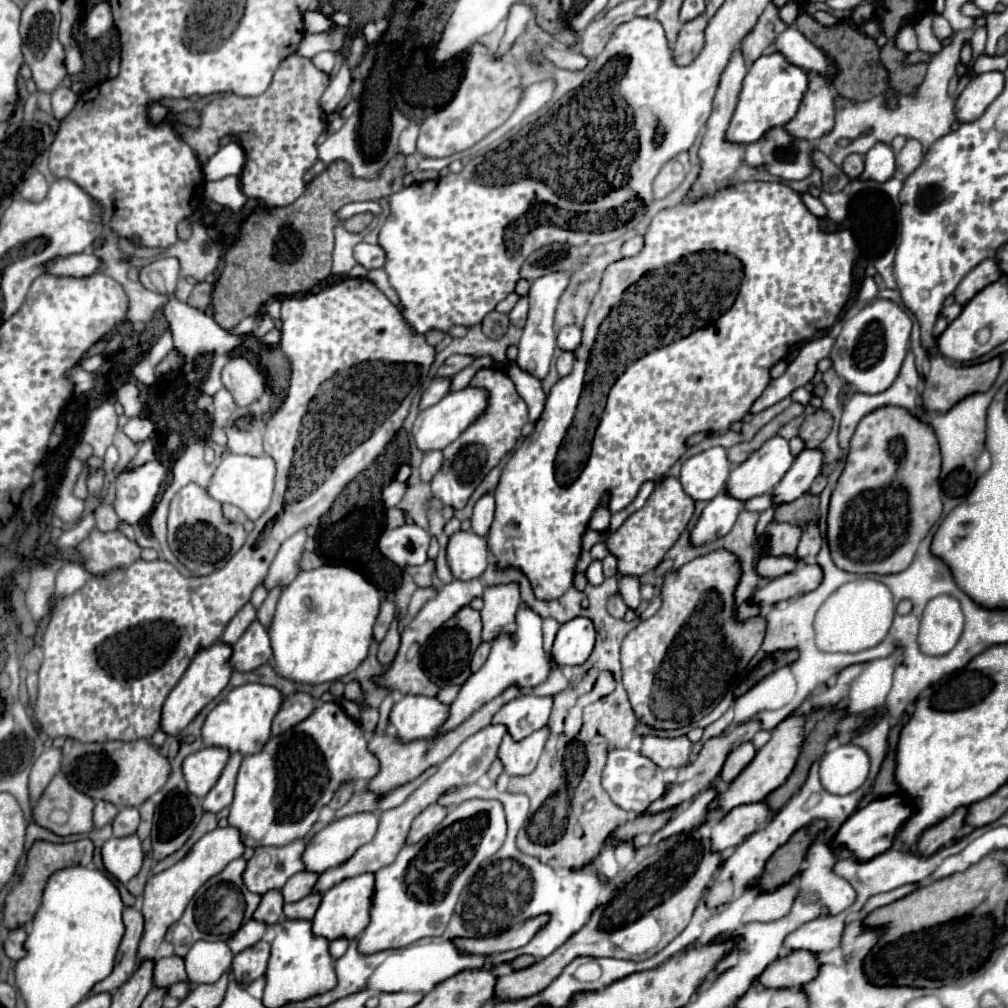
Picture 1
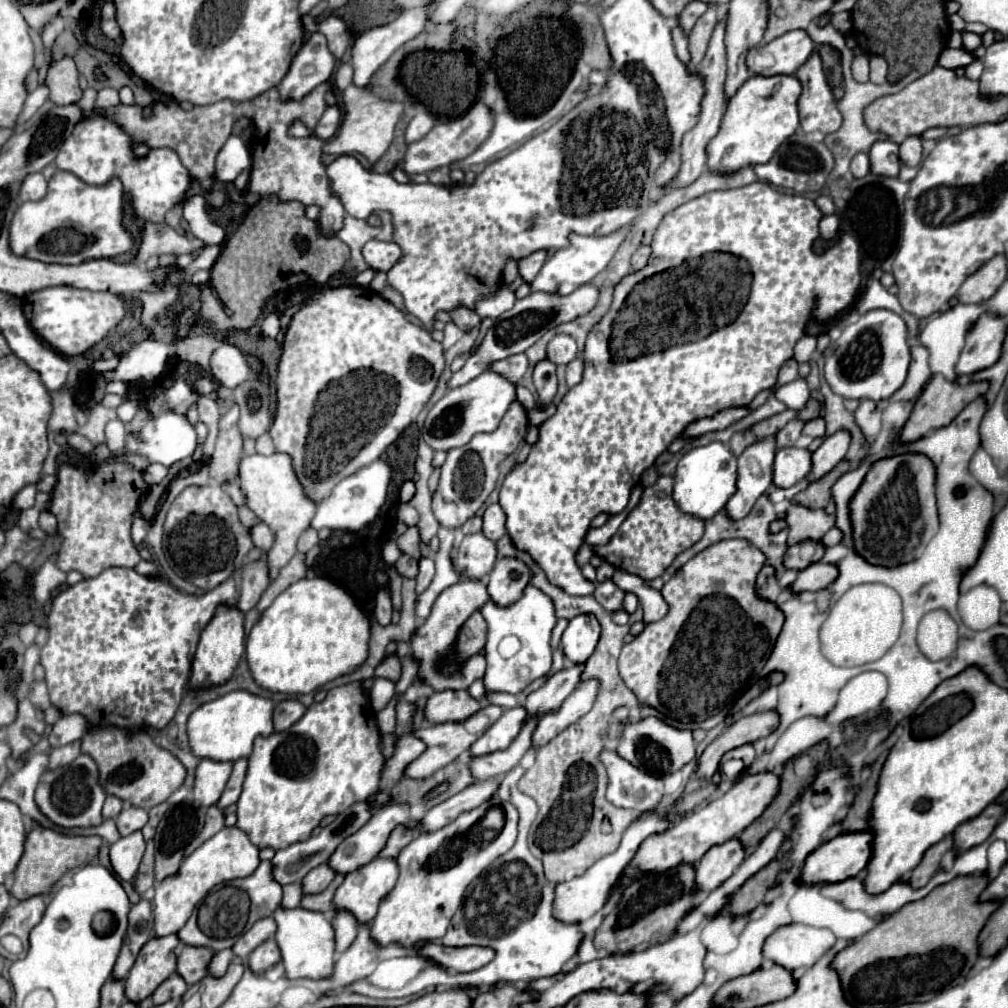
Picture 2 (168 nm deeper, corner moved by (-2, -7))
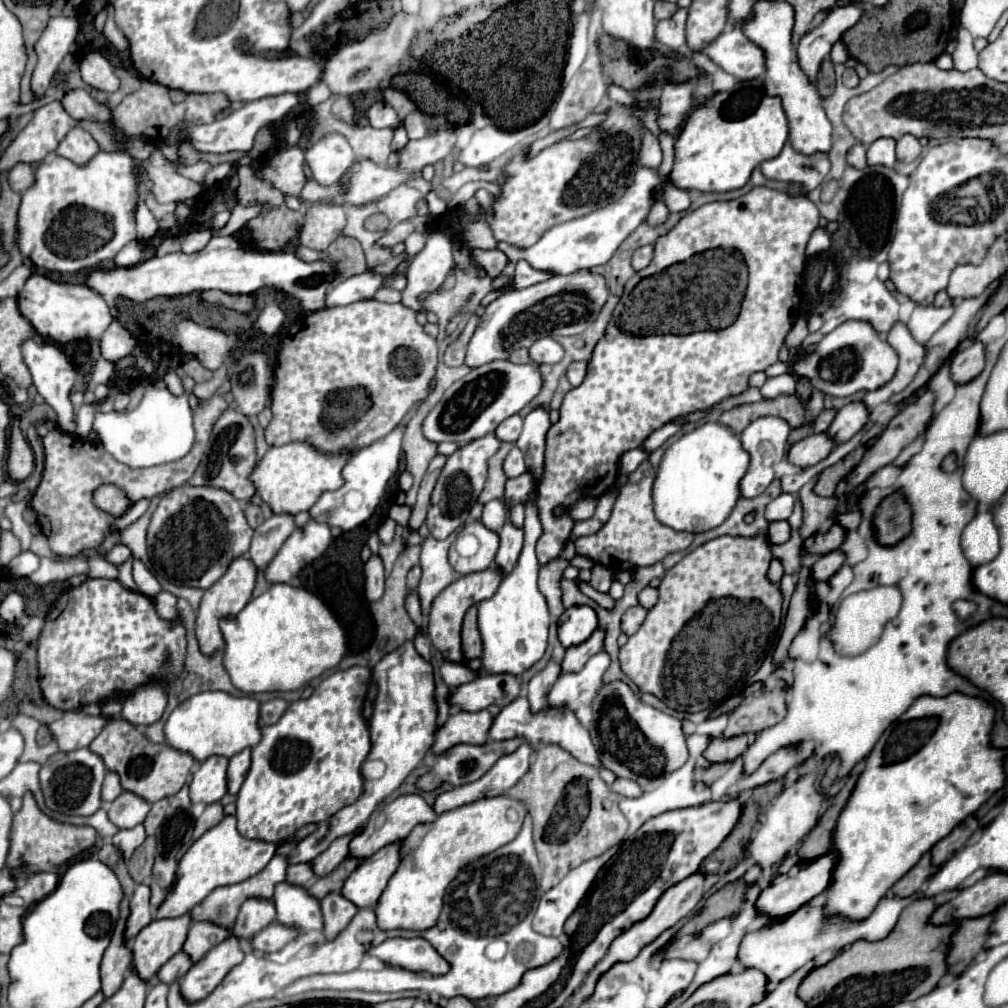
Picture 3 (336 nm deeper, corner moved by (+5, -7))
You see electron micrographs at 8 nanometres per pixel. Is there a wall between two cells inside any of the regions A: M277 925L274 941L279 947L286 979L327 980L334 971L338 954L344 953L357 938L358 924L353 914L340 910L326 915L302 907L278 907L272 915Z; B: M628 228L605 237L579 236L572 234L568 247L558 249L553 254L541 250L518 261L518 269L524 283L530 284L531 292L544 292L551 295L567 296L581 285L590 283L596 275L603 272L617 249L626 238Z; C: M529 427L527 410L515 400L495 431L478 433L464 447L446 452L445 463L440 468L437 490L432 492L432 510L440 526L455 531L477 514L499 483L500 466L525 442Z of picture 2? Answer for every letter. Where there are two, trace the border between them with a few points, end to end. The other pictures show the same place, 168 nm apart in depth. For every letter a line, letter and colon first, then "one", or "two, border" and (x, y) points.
A: two, border (331, 915), (330, 924), (333, 930), (334, 949), (337, 954)
B: two, border (549, 254), (539, 269), (531, 283)
C: one

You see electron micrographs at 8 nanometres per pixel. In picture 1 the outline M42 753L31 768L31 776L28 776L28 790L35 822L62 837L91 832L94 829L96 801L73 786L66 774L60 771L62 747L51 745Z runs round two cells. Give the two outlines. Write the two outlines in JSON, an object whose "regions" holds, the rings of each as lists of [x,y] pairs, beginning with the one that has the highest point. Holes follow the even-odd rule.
{"regions":[[[[51,745],[42,752],[35,760],[31,768],[31,776],[28,776],[28,790],[30,794],[31,807],[35,807],[42,792],[45,791],[51,779],[60,772],[62,761],[62,747]]],[[[60,771],[55,774],[45,791],[42,792],[36,806],[32,807],[34,820],[38,826],[42,826],[62,837],[89,833],[94,829],[95,802],[94,798],[87,796],[76,786],[73,786],[70,780],[67,779],[66,774]]]]}

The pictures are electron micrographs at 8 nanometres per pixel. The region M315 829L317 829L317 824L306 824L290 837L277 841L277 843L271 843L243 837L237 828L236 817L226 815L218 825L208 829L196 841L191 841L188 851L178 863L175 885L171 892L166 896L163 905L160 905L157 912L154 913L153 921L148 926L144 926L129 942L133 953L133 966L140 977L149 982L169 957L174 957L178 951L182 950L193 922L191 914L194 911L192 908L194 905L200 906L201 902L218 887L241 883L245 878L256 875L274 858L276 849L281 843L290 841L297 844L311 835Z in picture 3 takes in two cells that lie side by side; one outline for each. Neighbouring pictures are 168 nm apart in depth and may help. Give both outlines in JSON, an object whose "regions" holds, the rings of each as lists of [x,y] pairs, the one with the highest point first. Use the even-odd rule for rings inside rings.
{"regions":[[[[226,815],[218,825],[208,829],[196,841],[189,843],[189,849],[178,863],[175,885],[166,896],[163,905],[160,905],[154,913],[155,919],[165,917],[180,917],[192,912],[194,905],[200,906],[201,902],[218,887],[241,883],[247,877],[256,875],[264,869],[276,855],[276,849],[281,843],[290,841],[297,844],[311,835],[317,829],[317,824],[306,824],[296,833],[282,841],[271,843],[260,839],[248,839],[243,837],[237,828],[237,820],[234,815]]],[[[192,912],[180,917],[153,918],[129,942],[133,966],[146,982],[158,973],[160,966],[182,950],[193,922]]]]}

